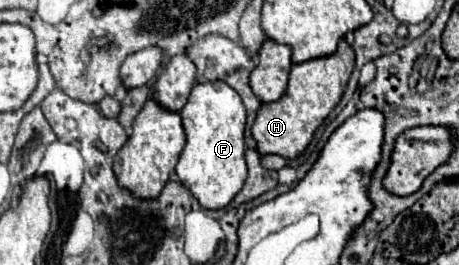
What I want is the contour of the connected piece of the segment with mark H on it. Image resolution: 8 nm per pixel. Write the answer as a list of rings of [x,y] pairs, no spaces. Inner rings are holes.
[[[340,40],[338,50],[332,56],[314,58],[292,66],[286,94],[276,102],[262,104],[256,122],[252,126],[252,136],[258,144],[258,152],[262,154],[264,168],[280,170],[286,166],[284,158],[298,158],[310,146],[318,126],[342,100],[352,70],[354,70],[354,50],[348,46],[346,40]],[[266,154],[278,154],[278,156],[266,156]]]

